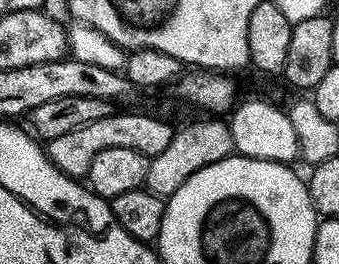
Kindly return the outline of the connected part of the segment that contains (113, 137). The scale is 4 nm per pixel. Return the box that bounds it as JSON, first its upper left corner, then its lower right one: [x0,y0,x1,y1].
[47,111,174,178]

